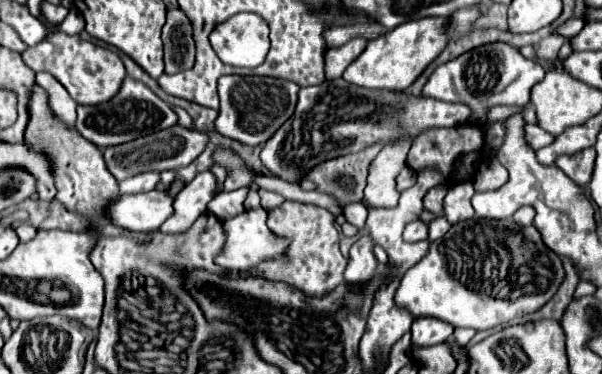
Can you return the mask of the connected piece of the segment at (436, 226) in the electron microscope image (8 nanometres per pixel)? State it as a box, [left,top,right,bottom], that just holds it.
[428,216,450,240]

